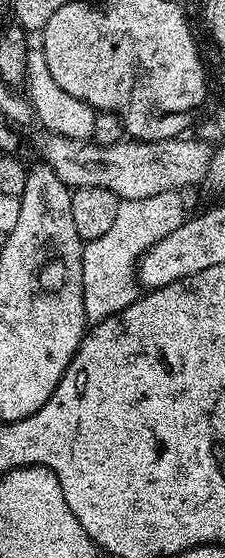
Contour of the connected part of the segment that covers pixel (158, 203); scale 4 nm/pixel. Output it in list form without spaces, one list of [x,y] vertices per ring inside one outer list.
[[[163,192],[141,200],[121,200],[114,226],[102,238],[87,241],[82,254],[82,304],[88,322],[105,320],[138,299],[136,265],[146,250],[166,234],[178,230],[186,219],[180,192]]]

